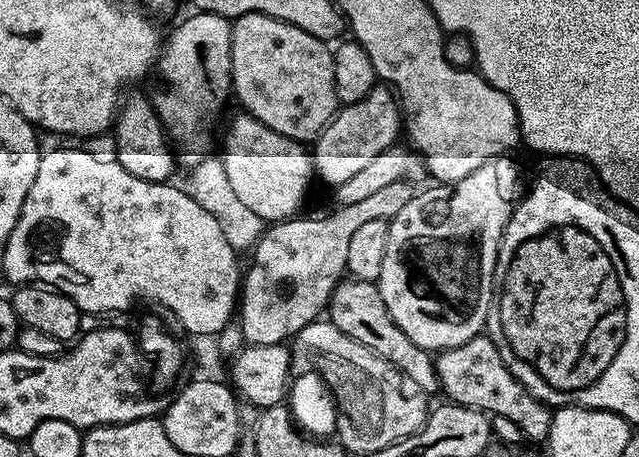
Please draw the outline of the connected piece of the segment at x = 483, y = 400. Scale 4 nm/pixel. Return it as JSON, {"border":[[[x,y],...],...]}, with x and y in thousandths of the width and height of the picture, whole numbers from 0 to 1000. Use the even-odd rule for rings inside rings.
{"border":[[[751,735],[721,753],[715,761],[692,768],[679,786],[681,814],[687,821],[692,860],[706,862],[704,877],[715,888],[742,888],[745,897],[782,906],[798,930],[812,934],[820,961],[854,961],[862,934],[864,891],[834,869],[828,856],[800,821],[779,755],[762,735]]]}

